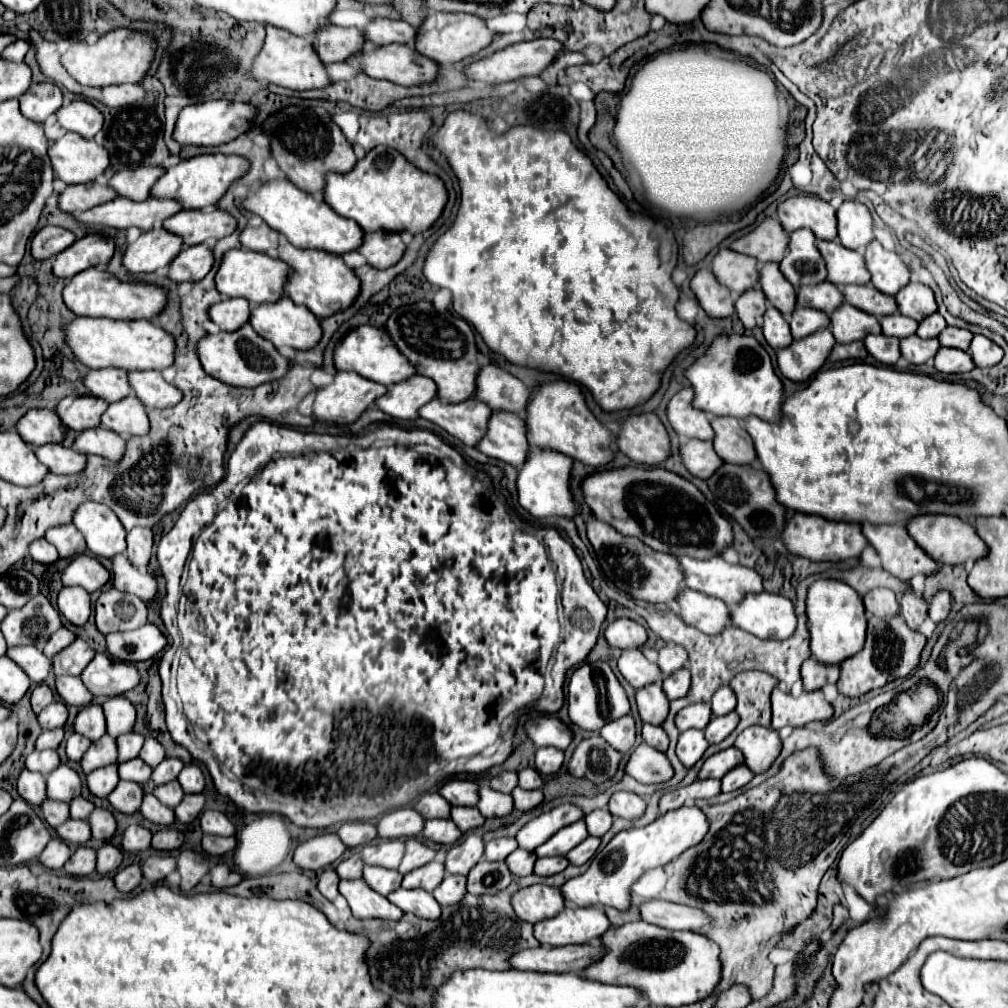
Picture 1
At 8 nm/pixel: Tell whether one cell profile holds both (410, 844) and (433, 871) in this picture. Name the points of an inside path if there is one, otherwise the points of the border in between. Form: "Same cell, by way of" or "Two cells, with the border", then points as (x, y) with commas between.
Two cells, with the border (402, 876), (438, 857)

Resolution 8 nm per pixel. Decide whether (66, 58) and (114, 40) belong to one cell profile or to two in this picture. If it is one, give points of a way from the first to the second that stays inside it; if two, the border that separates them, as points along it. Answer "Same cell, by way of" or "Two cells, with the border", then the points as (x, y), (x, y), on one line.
Same cell, by way of (91, 55)

